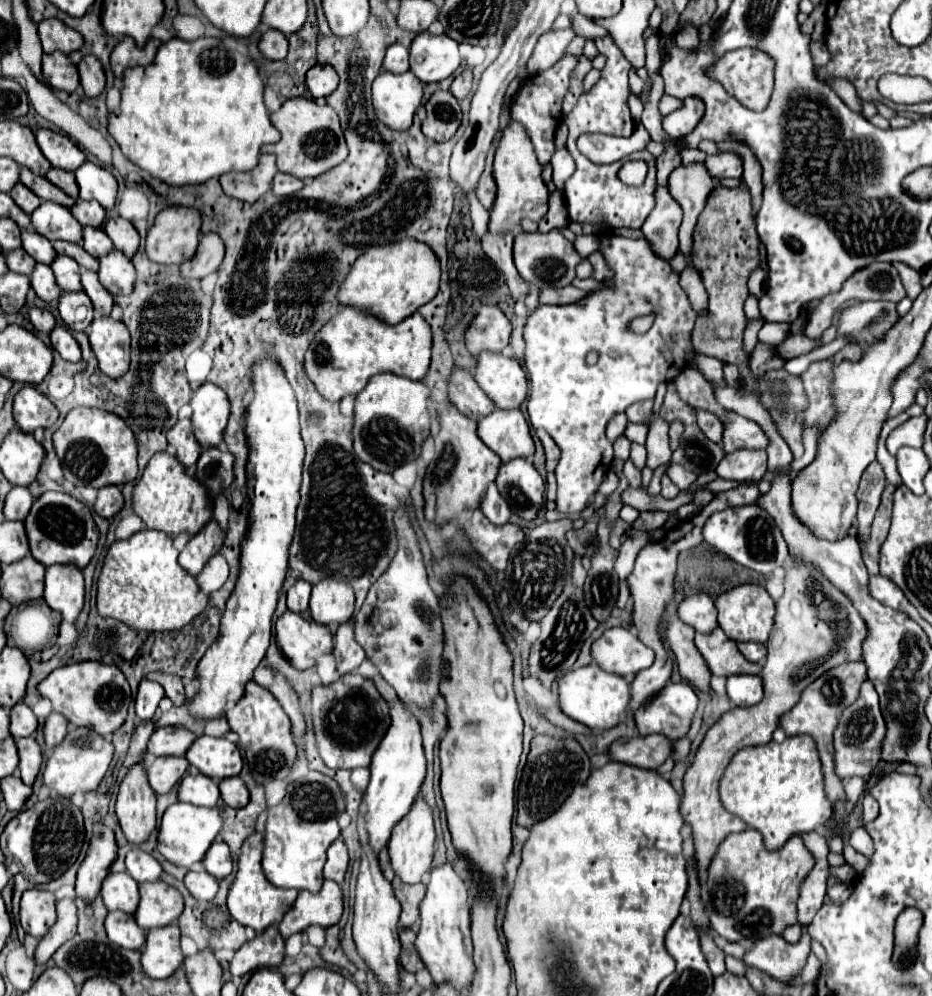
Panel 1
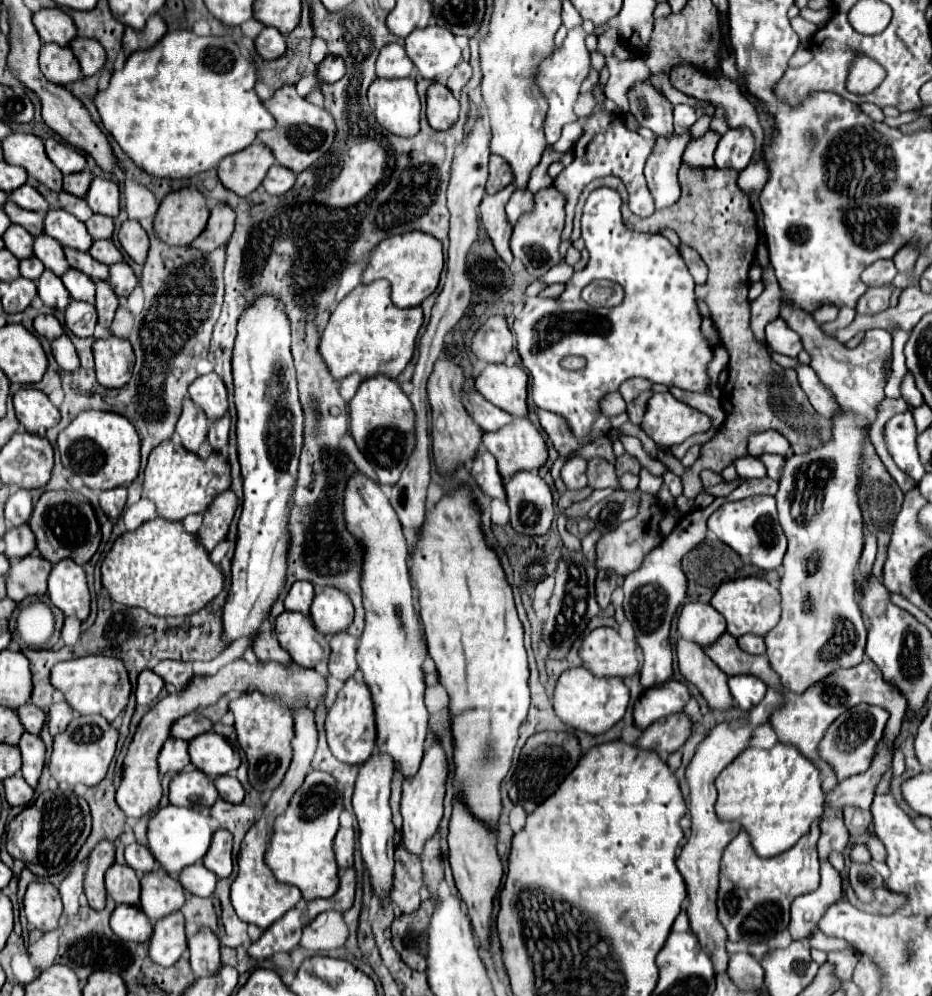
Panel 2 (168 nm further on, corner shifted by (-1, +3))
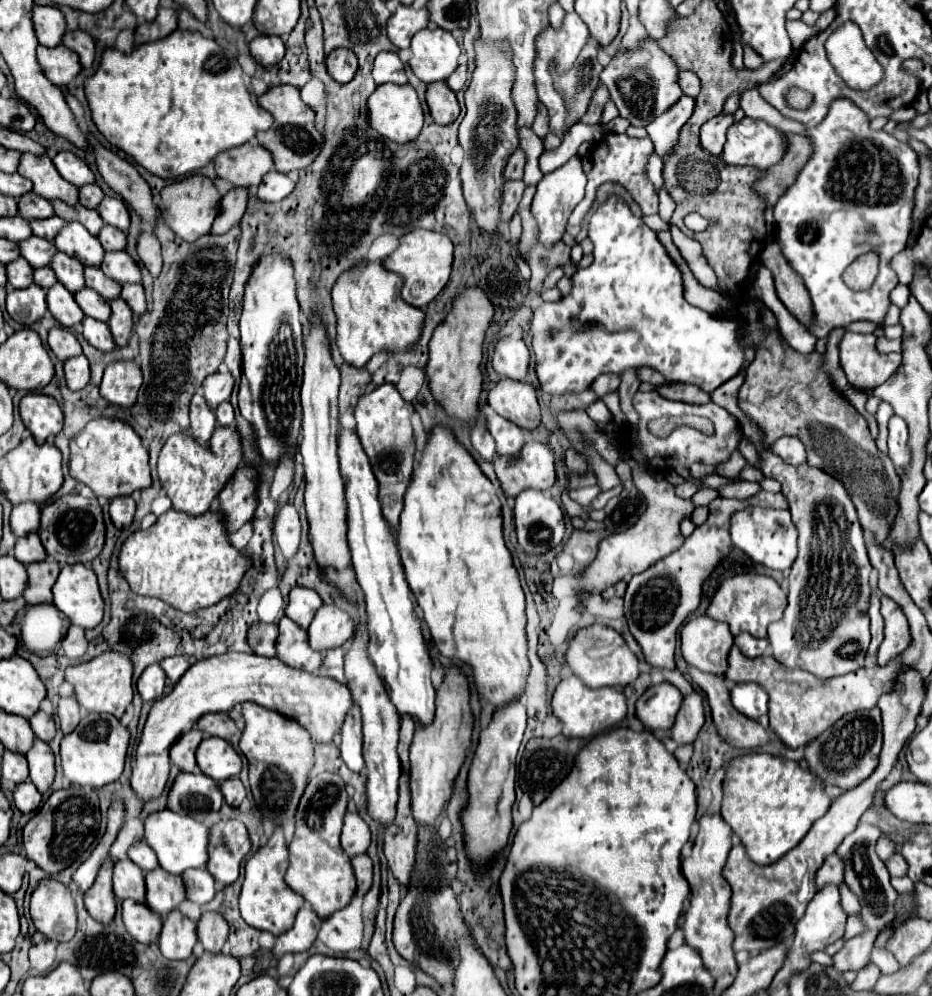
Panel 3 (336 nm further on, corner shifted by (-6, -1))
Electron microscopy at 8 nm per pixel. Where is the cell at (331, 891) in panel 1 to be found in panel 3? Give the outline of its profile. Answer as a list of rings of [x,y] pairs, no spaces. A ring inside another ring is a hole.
[[[368,853],[360,857],[352,857],[352,867],[356,873],[356,881],[358,881],[356,895],[364,895],[372,885],[372,859],[368,857]]]

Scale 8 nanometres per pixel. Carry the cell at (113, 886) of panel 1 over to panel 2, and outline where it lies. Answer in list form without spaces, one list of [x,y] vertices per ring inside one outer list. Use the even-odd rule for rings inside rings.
[[[111,865],[107,875],[105,875],[105,887],[107,895],[113,897],[117,905],[127,903],[127,905],[139,905],[139,877],[129,865]]]

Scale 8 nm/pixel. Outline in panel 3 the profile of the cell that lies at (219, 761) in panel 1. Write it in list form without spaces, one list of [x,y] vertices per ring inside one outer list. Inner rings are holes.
[[[206,737],[202,745],[196,749],[196,763],[204,775],[214,781],[224,781],[230,777],[238,777],[242,769],[240,755],[232,749],[232,745],[220,737]]]

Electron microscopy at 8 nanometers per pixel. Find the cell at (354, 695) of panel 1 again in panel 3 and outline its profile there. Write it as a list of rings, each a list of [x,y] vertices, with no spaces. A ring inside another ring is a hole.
[[[354,705],[344,721],[342,727],[342,743],[340,753],[344,763],[350,771],[362,773],[364,771],[364,759],[362,759],[362,719],[360,719],[360,707]]]

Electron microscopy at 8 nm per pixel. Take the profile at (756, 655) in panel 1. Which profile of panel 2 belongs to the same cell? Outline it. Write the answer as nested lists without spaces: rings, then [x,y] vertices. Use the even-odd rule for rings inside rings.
[[[743,635],[743,637],[739,637],[737,641],[739,641],[739,647],[741,647],[743,651],[751,653],[751,655],[761,655],[761,653],[765,653],[765,641],[763,641],[763,637],[759,637],[759,635]]]

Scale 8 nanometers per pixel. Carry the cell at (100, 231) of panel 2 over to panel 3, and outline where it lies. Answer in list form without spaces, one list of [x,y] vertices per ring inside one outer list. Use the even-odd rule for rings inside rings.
[[[104,225],[100,235],[98,235],[98,241],[102,243],[102,247],[106,251],[124,251],[126,249],[126,233],[112,227],[112,225]]]

